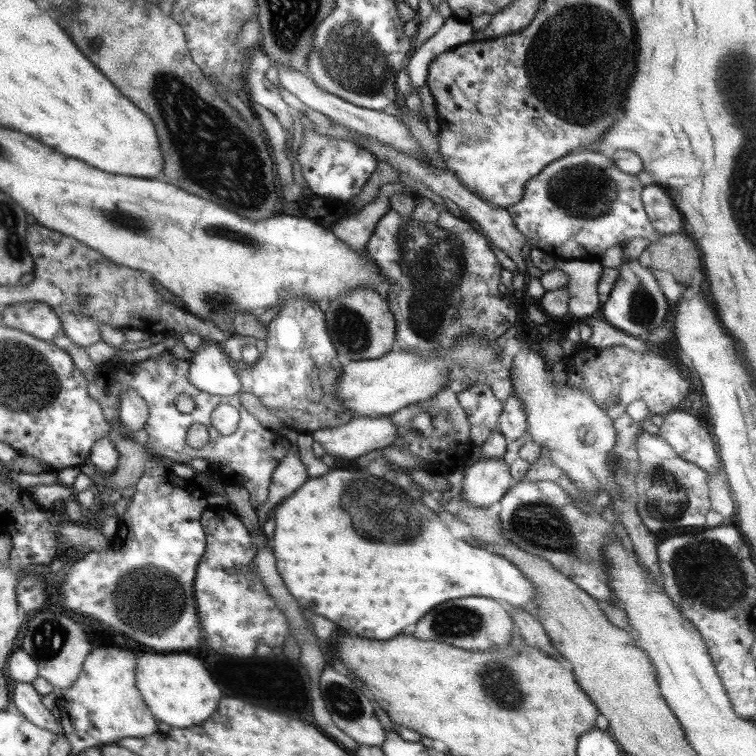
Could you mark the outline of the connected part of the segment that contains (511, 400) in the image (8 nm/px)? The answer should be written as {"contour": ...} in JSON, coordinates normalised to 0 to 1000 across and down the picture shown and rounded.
{"contour":[[[679,519],[668,526],[668,532],[664,532],[657,566],[671,586],[687,579],[697,566],[692,533],[679,522]]]}

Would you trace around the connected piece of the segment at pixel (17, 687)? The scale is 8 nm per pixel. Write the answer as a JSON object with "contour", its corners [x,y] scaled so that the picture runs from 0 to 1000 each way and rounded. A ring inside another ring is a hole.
{"contour":[[[15,903],[12,919],[13,929],[41,958],[74,972],[83,970],[78,952],[57,934],[56,921],[40,903]]]}

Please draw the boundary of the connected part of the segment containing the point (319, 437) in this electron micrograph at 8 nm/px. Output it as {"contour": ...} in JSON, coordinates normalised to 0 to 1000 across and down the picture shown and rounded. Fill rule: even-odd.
{"contour":[[[516,549],[503,552],[470,550],[443,566],[409,571],[430,599],[448,606],[472,606],[521,587],[524,561]]]}

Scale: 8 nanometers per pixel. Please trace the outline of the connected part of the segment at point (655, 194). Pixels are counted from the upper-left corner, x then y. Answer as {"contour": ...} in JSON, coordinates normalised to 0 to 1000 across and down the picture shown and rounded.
{"contour":[[[866,241],[852,245],[847,257],[852,280],[873,311],[901,304],[902,286],[892,272],[893,266],[885,262],[876,245]]]}

